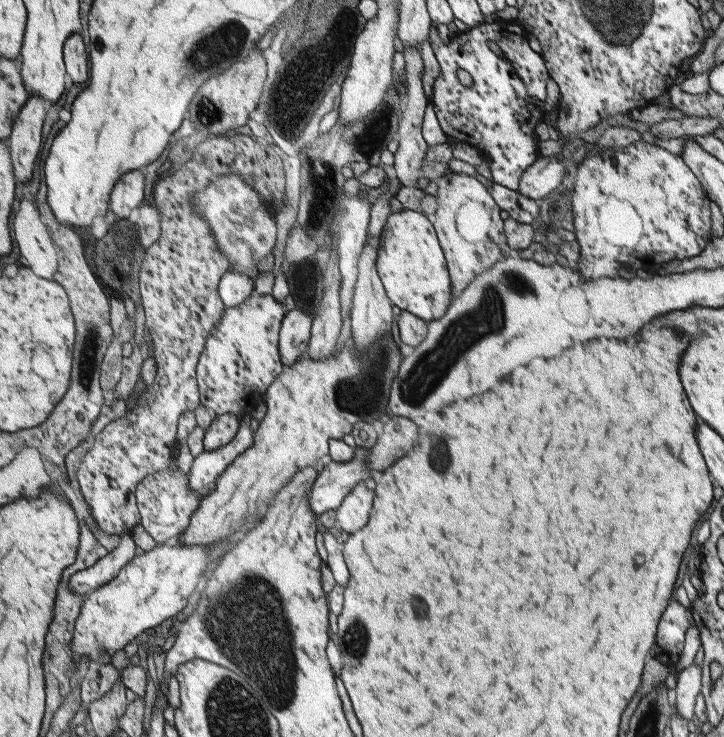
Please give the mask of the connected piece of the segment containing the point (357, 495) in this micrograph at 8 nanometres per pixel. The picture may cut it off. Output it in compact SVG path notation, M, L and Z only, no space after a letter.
M372 477L359 482L343 504L335 510L337 512L336 523L340 524L340 528L349 534L358 532L364 524L368 524L368 516L370 516L372 502L376 496L374 482L375 478Z

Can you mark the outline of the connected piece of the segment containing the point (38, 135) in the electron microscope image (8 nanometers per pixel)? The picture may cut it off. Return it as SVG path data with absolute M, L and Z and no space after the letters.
M32 95L15 123L9 142L13 150L17 177L22 182L34 178L38 156L44 148L44 126L48 120L51 102L38 95Z

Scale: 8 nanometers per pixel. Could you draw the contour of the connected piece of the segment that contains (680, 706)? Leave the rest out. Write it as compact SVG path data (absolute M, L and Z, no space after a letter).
M692 663L692 666L682 672L677 677L676 685L676 703L674 710L682 715L684 719L694 718L694 707L696 706L696 697L701 693L702 684L700 683L701 667L700 664Z

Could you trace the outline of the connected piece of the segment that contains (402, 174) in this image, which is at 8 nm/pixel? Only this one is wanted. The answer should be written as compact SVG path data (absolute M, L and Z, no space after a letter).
M404 46L402 53L405 58L406 68L406 82L408 92L404 101L403 117L399 119L399 129L395 137L397 137L400 147L398 151L394 153L394 175L404 186L417 186L418 179L421 178L421 164L423 163L427 148L429 145L424 140L422 134L422 125L424 120L424 113L427 107L427 103L430 101L426 95L424 95L424 86L422 85L423 77L423 61L420 57L420 49L413 48L413 46Z

